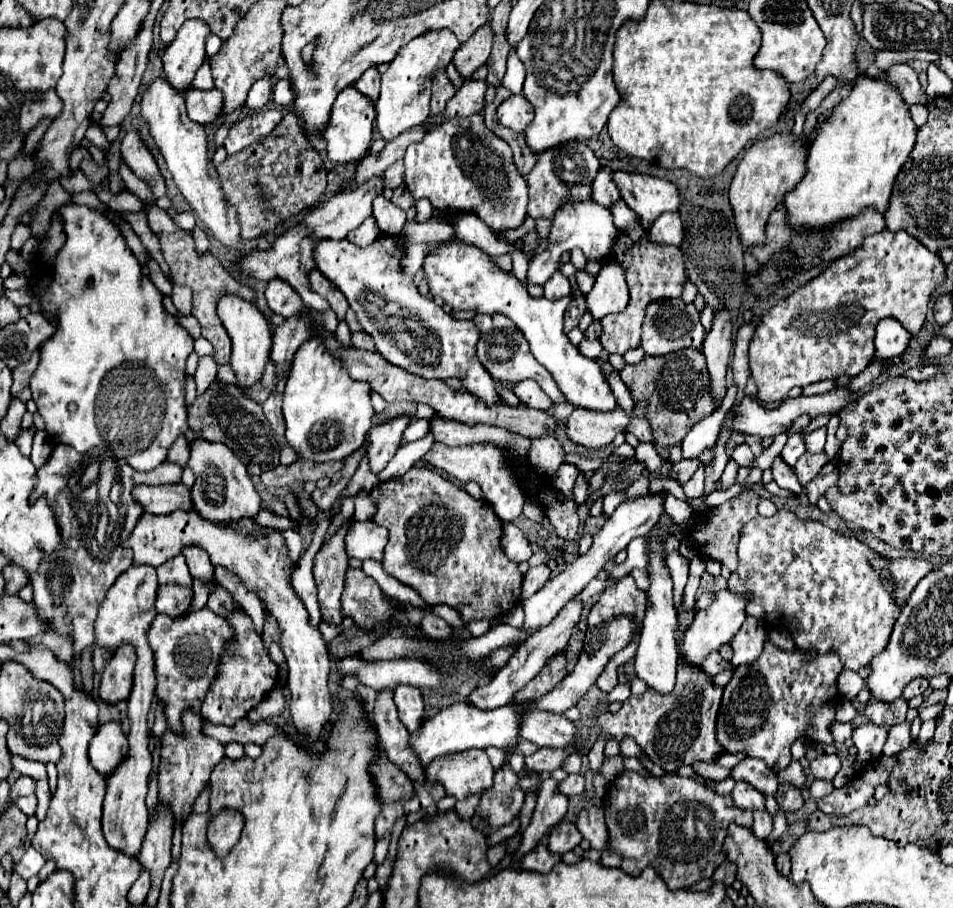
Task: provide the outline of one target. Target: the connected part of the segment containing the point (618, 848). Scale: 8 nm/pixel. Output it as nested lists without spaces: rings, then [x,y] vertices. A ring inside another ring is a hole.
[[[625,772],[607,792],[605,820],[609,830],[609,850],[621,854],[621,870],[637,876],[645,866],[657,868],[669,890],[685,890],[699,880],[709,880],[725,862],[721,844],[731,822],[751,828],[751,812],[737,808],[731,796],[721,796],[691,778],[669,774],[663,778],[641,778]],[[633,814],[643,816],[641,832],[633,832],[627,822],[635,822]]]

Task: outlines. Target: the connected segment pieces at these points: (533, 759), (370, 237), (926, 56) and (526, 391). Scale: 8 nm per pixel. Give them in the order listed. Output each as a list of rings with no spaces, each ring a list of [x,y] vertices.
[[[577,744],[573,748],[567,750],[559,750],[559,748],[539,748],[533,756],[525,758],[525,768],[531,772],[551,772],[555,768],[561,766],[563,758],[571,752],[575,752]]]
[[[369,216],[359,228],[355,228],[353,232],[349,232],[347,240],[357,244],[357,246],[369,246],[373,240],[377,240],[379,236],[379,228],[377,228],[377,222],[373,216]]]
[[[876,50],[873,52],[874,64],[880,70],[887,70],[893,64],[906,63],[908,60],[922,60],[927,62],[937,62],[936,52],[931,51],[919,51],[919,50],[905,50],[905,51],[882,51]]]
[[[524,380],[514,386],[502,382],[500,384],[512,390],[523,403],[531,408],[547,411],[553,404],[535,380]]]

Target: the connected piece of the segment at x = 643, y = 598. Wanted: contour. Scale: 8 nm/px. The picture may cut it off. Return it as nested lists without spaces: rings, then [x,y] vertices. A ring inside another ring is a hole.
[[[621,578],[615,586],[607,588],[601,594],[601,598],[593,604],[587,616],[587,626],[593,628],[615,616],[629,616],[637,624],[637,628],[641,628],[645,608],[647,608],[647,592],[639,590],[633,578]]]

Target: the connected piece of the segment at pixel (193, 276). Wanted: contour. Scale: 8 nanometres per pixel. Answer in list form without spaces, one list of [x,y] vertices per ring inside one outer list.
[[[147,204],[145,206],[145,214],[147,214],[147,222],[149,222],[149,228],[159,236],[159,242],[161,242],[161,250],[163,250],[163,256],[171,268],[171,276],[177,284],[183,284],[183,286],[189,286],[193,290],[193,316],[199,320],[201,324],[201,336],[207,338],[213,348],[215,348],[215,362],[217,366],[225,366],[229,364],[231,360],[231,338],[227,334],[227,330],[223,328],[219,316],[217,316],[217,300],[223,296],[223,294],[235,294],[235,296],[241,296],[243,300],[249,300],[253,302],[255,300],[255,290],[237,282],[235,278],[231,278],[227,274],[227,270],[221,266],[221,262],[211,254],[211,252],[205,252],[205,254],[199,254],[197,248],[195,248],[195,242],[193,242],[193,236],[191,232],[187,230],[181,230],[173,220],[171,216],[161,210],[157,204]]]

